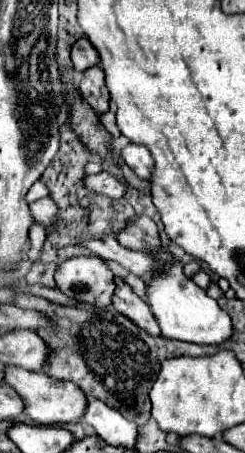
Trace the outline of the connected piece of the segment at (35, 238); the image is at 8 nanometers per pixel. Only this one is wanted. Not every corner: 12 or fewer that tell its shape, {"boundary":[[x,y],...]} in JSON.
{"boundary":[[42,227],[30,229],[30,253],[28,259],[34,263],[40,257],[40,249],[46,239]]}

